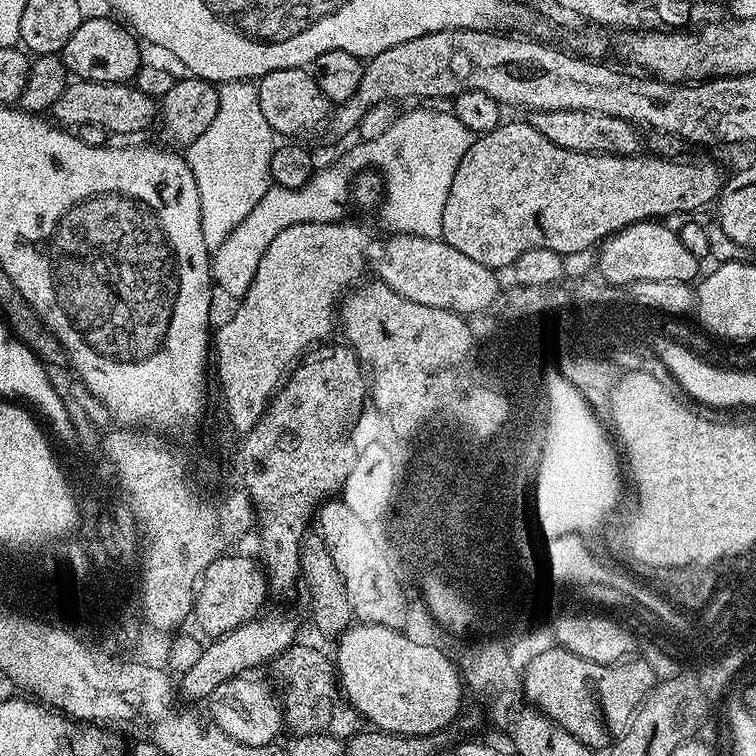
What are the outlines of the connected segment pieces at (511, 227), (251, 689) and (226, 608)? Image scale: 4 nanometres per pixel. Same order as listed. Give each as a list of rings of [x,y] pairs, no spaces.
[[[520,120],[502,122],[494,131],[477,135],[473,139],[470,150],[462,158],[458,170],[454,174],[454,182],[450,186],[450,194],[446,198],[446,210],[442,210],[441,237],[447,244],[454,246],[454,250],[462,250],[466,258],[474,258],[474,262],[482,262],[482,266],[493,270],[512,266],[516,259],[528,250],[541,247],[545,250],[556,251],[558,255],[566,257],[575,251],[595,249],[597,245],[622,231],[626,226],[637,224],[639,220],[656,220],[679,211],[698,210],[700,206],[713,203],[719,197],[722,187],[722,175],[712,164],[684,164],[680,160],[663,160],[655,154],[637,154],[635,156],[599,156],[598,154],[582,154],[574,150],[566,150],[562,146],[554,146],[546,134],[538,134],[531,122],[524,124]]]
[[[241,674],[233,680],[222,682],[213,690],[211,696],[207,697],[207,715],[211,723],[220,727],[230,739],[242,742],[246,746],[266,746],[277,739],[275,736],[279,734],[280,728],[282,732],[282,700],[271,683],[268,685],[264,680],[251,680],[252,678],[251,675]]]
[[[219,556],[210,566],[194,593],[194,620],[200,624],[205,637],[224,636],[230,630],[244,625],[246,621],[259,617],[266,593],[266,577],[258,567],[257,561],[248,556]]]

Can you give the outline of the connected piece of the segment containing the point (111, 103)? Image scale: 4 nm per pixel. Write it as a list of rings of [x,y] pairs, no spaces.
[[[76,80],[69,83],[62,98],[58,98],[58,102],[54,102],[50,116],[55,123],[61,126],[100,124],[105,133],[117,132],[120,136],[128,136],[131,132],[142,131],[151,120],[153,123],[157,119],[158,104],[153,97],[146,95],[132,82],[115,84],[114,82]]]

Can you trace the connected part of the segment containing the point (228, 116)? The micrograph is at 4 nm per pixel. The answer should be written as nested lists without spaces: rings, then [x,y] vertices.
[[[232,81],[219,87],[215,117],[190,145],[185,160],[198,184],[203,241],[210,250],[222,244],[272,186],[270,158],[276,134],[262,115],[256,87],[247,81]]]

